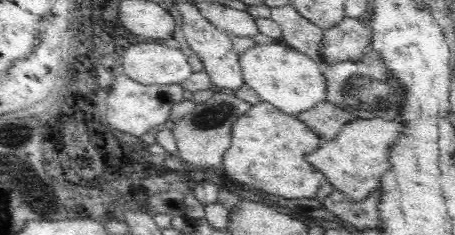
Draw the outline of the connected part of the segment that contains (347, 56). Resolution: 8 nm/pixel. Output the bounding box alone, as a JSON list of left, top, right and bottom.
[320,17,372,64]

